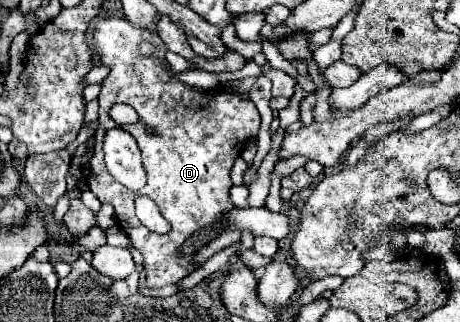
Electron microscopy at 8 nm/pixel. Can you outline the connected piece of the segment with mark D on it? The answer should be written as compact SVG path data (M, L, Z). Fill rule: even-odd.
M124 18L98 20L94 24L92 40L100 54L100 64L110 66L112 70L102 82L102 92L98 96L100 126L94 135L95 153L90 161L86 181L100 202L110 202L116 208L118 226L128 234L132 246L144 256L144 270L148 272L146 284L150 288L162 288L192 274L196 268L194 256L178 258L178 246L182 246L186 238L194 238L194 234L210 230L210 226L222 218L226 210L234 208L230 200L230 168L248 144L250 136L258 134L260 114L250 100L242 100L236 94L228 94L223 90L196 92L172 78L160 64L166 54L166 44L160 42L158 34L140 30ZM142 40L156 46L156 52L148 58L140 52ZM114 104L130 104L140 116L138 124L124 126L124 130L136 138L142 152L144 170L148 174L148 184L138 192L132 192L116 182L104 164L104 136L110 128L118 128L118 124L108 114L110 106ZM146 126L154 128L156 134L148 134ZM138 196L150 196L156 202L162 216L172 224L168 234L160 236L140 224L134 214L134 200Z

